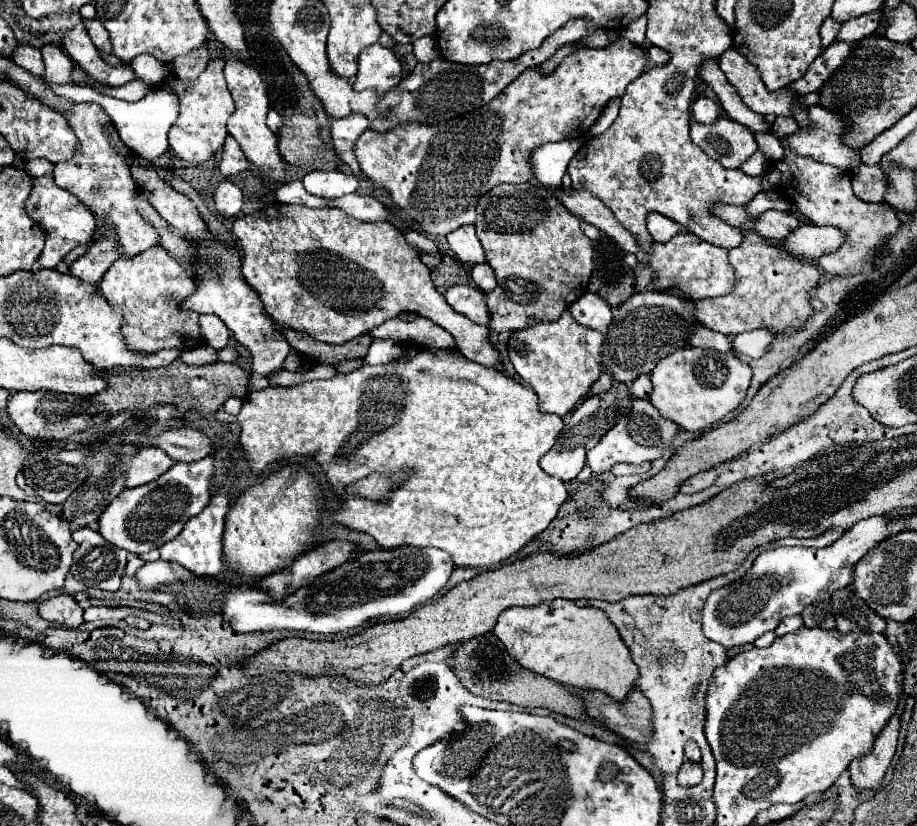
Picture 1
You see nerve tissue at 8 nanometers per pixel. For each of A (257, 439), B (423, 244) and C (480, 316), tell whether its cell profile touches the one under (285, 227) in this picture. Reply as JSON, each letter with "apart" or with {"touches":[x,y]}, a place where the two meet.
{"A":{"touches":[475,361]},"B":{"touches":[410,244]},"C":{"touches":[462,313]}}

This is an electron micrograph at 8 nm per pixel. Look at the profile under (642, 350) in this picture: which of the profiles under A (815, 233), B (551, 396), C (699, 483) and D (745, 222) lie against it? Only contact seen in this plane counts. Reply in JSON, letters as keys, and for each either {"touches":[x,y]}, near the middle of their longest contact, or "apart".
{"A":"apart","B":{"touches":[602,352]},"C":"apart","D":{"touches":[696,314]}}

